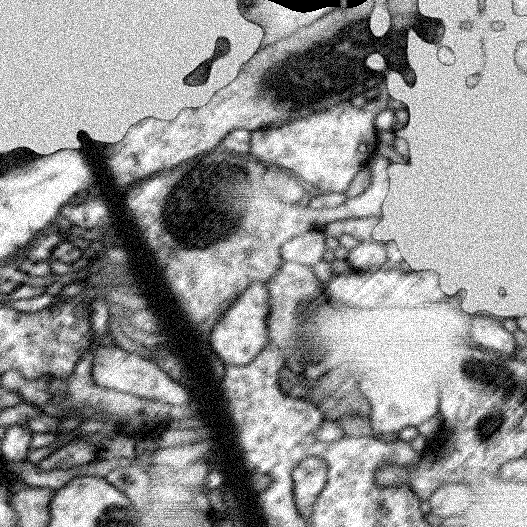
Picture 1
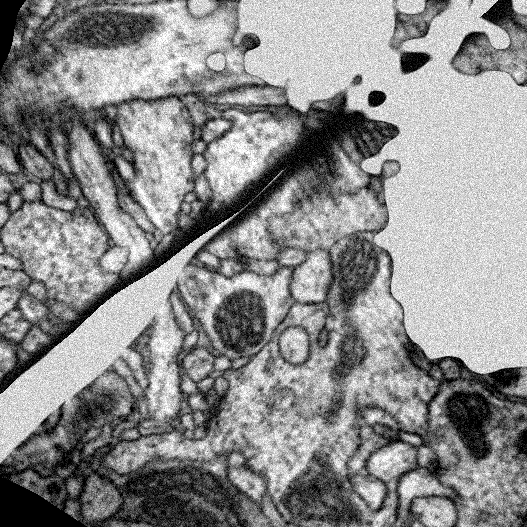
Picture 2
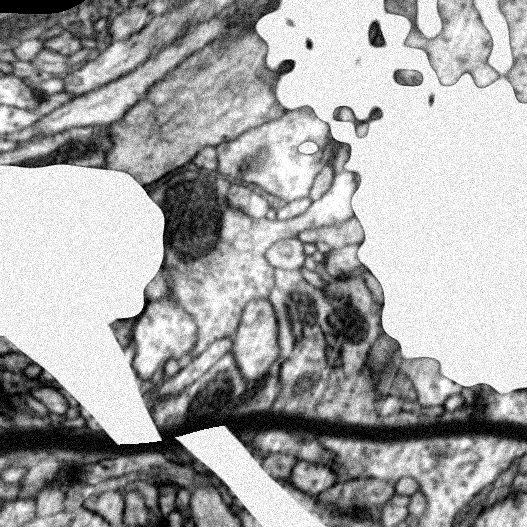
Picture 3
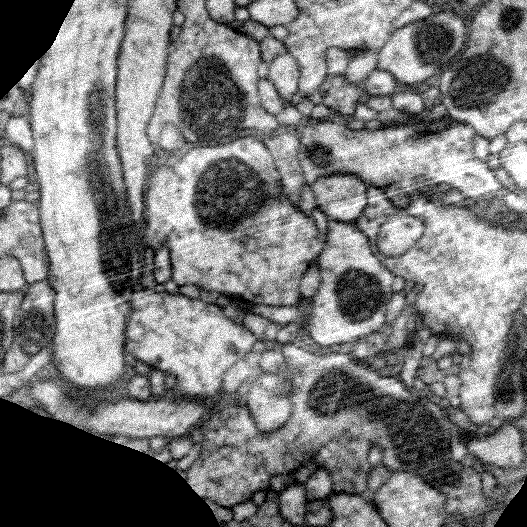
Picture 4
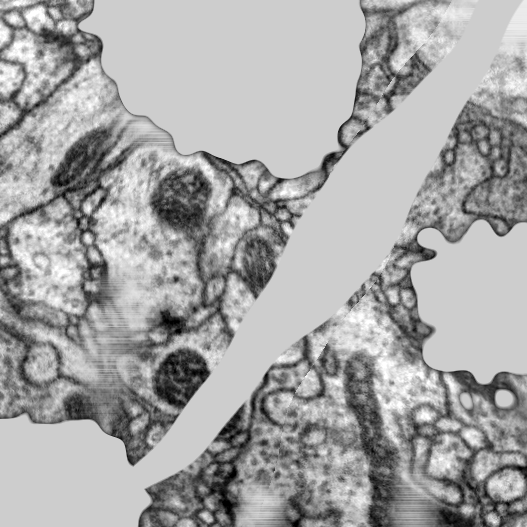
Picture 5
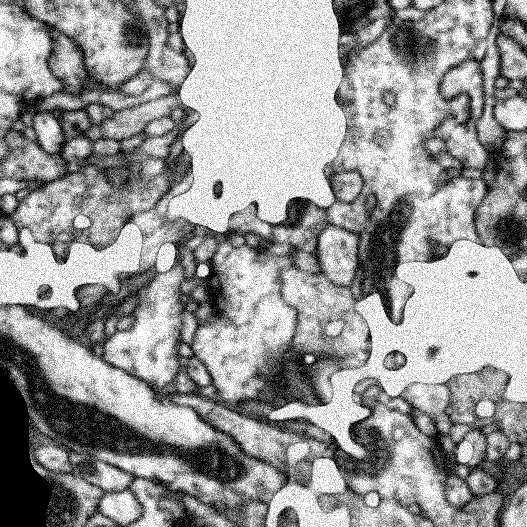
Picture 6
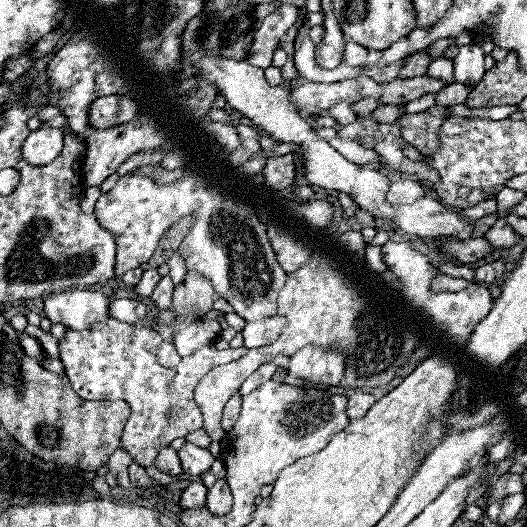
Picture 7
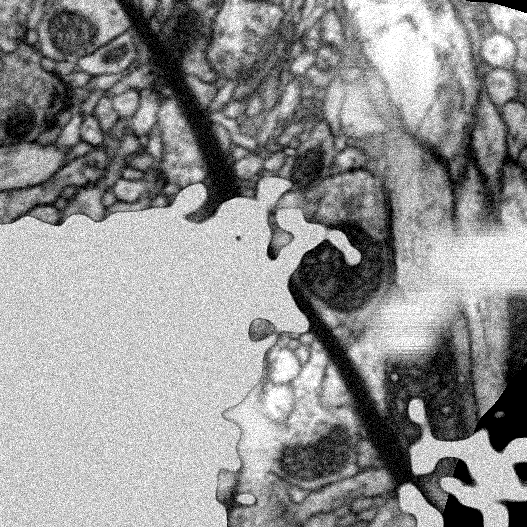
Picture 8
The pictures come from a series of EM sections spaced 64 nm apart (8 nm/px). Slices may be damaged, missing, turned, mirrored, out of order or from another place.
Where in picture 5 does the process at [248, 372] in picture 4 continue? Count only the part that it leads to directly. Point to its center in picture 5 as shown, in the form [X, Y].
[45, 315]

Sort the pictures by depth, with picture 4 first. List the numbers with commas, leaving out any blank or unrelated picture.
4, 5, 2, 6, 7, 3, 1, 8

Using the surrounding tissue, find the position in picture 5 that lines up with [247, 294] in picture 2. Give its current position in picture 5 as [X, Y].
[181, 352]

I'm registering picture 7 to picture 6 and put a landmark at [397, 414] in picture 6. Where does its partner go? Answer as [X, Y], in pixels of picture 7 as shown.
[255, 393]

